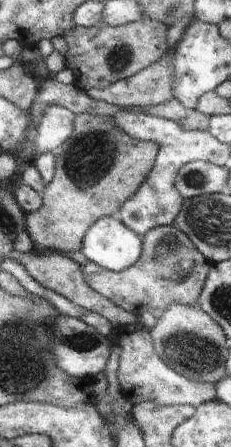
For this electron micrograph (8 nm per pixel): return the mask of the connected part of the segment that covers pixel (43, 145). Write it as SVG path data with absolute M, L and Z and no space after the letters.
M60 105L49 106L40 119L36 136L33 140L33 156L54 153L72 134L76 118L67 108Z

